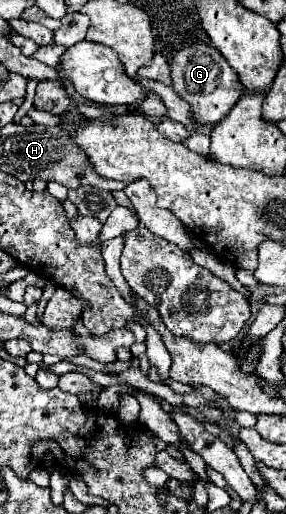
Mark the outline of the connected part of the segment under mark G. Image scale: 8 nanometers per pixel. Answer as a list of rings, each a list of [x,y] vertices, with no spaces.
[[[192,43],[174,55],[172,59],[172,79],[174,91],[186,99],[200,123],[218,123],[232,109],[232,105],[244,93],[238,73],[226,63],[224,55],[206,43]]]

